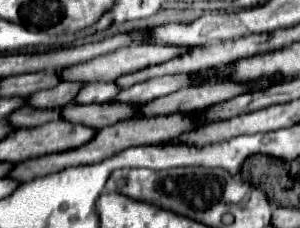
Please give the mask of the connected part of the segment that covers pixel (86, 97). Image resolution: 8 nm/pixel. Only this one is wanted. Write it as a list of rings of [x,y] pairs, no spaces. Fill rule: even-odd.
[[[92,82],[92,84],[84,84],[80,88],[74,102],[78,102],[78,104],[106,102],[106,100],[112,100],[118,92],[120,92],[120,88],[114,82]]]

